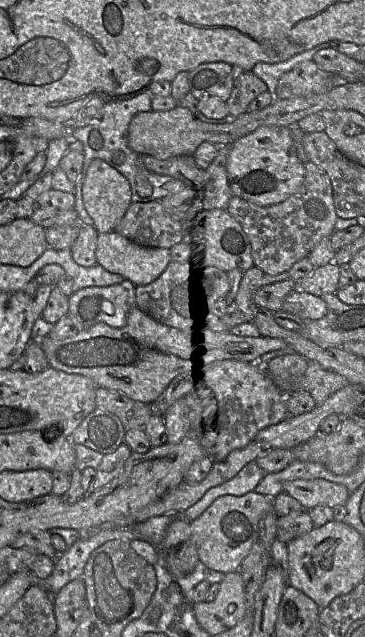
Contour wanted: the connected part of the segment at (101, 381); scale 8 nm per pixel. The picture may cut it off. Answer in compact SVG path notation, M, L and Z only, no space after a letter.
M136 305L129 309L127 323L122 328L99 322L65 339L47 336L38 341L50 367L83 375L90 378L97 387L115 390L148 404L182 370L192 370L200 376L226 360L258 363L263 354L287 348L283 340L275 338L242 337L229 332L212 334L199 326L170 327L148 316Z

